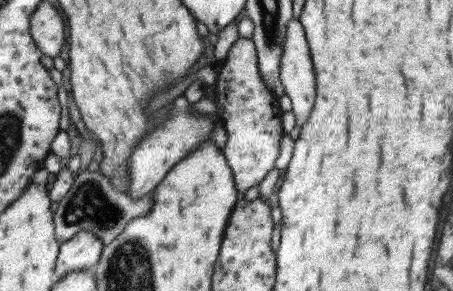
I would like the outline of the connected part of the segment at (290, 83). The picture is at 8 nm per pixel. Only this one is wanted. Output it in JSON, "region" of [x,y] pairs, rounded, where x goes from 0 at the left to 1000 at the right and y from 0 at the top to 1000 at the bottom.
{"region":[[[649,58],[634,79],[634,107],[629,107],[629,141],[625,141],[625,175],[616,196],[616,278],[620,282],[627,323],[638,333],[642,351],[642,378],[653,430],[669,430],[673,409],[682,402],[687,371],[691,368],[695,333],[695,282],[689,234],[689,210],[675,148],[673,120],[664,79],[656,58]]]}

